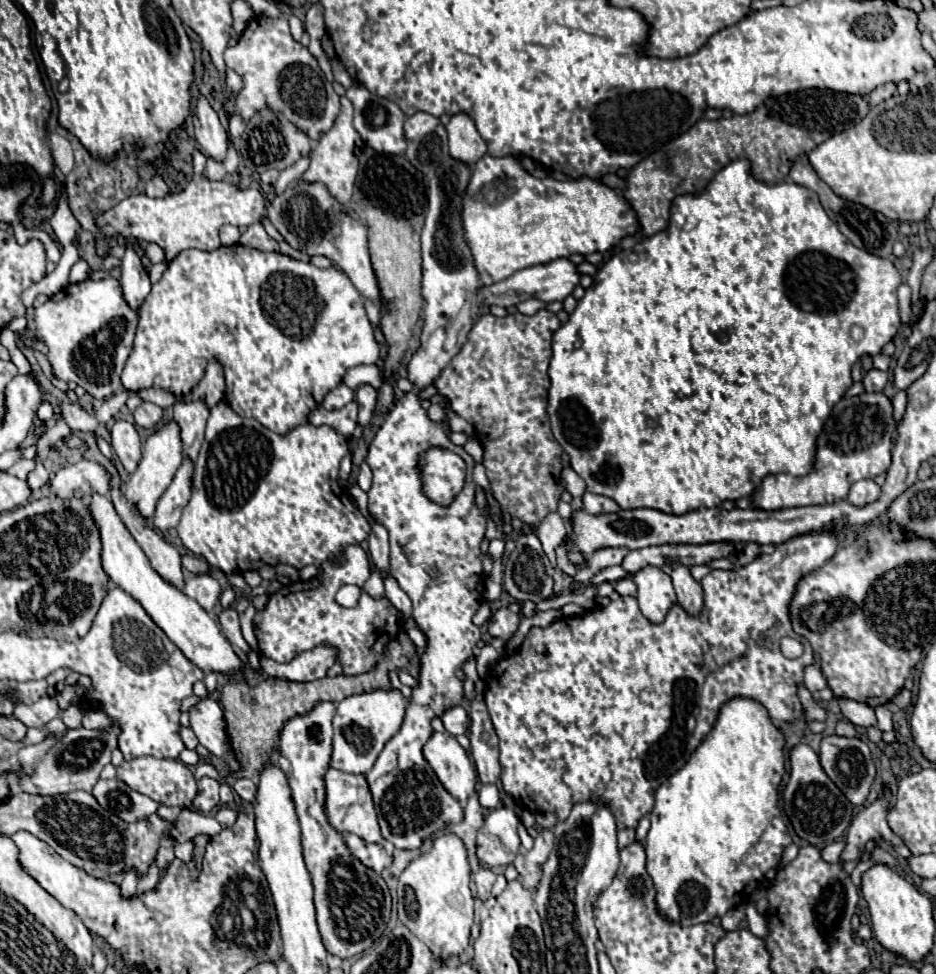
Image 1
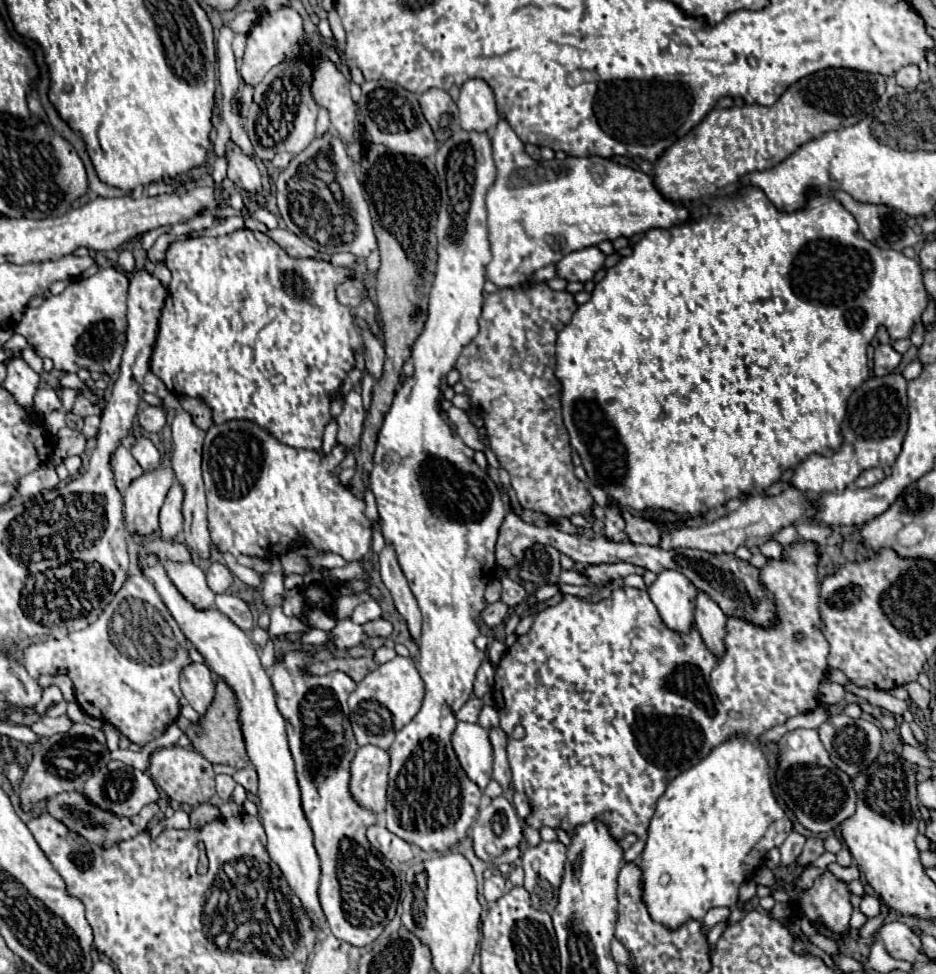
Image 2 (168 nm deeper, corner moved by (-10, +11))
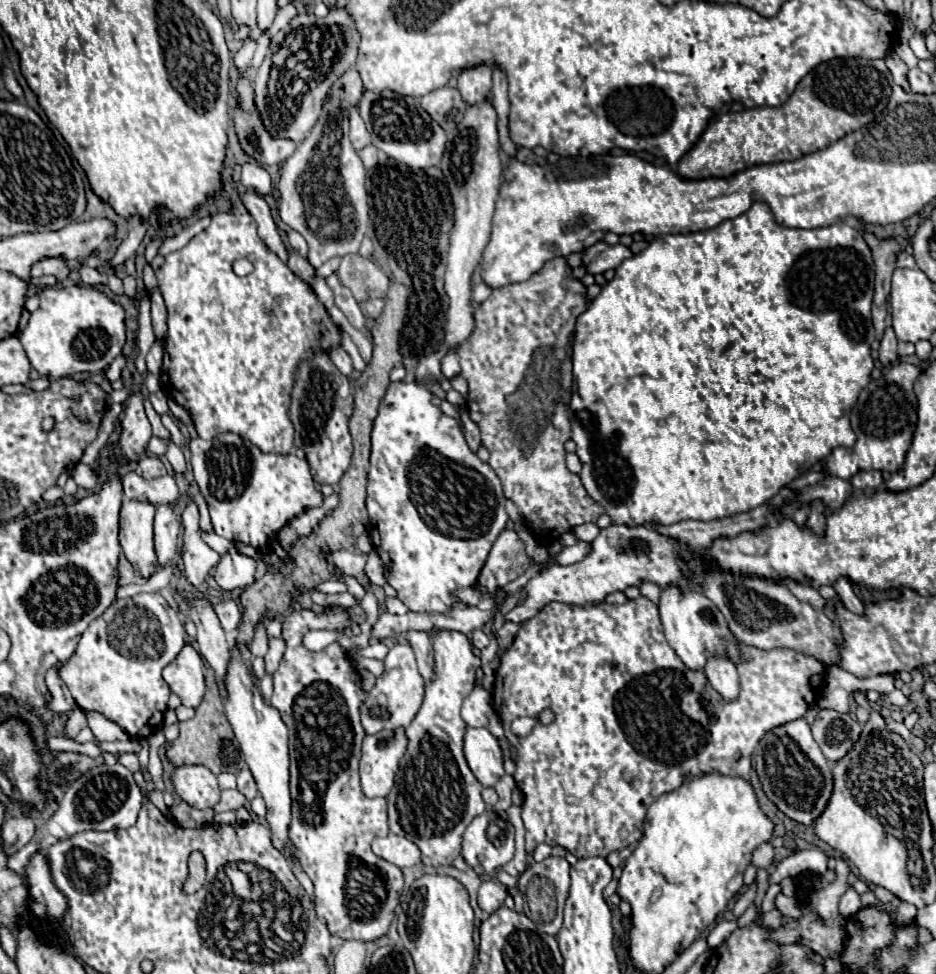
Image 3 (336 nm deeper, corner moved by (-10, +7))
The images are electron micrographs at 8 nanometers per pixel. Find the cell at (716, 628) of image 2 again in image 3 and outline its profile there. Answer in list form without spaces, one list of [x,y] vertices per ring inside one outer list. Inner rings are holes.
[[[713,656],[707,662],[705,674],[707,674],[707,680],[713,686],[713,690],[717,690],[725,702],[731,702],[739,696],[739,690],[741,690],[739,676],[737,676],[735,666],[729,660]]]

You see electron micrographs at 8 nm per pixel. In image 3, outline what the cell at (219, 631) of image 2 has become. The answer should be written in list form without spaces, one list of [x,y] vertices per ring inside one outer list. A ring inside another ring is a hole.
[[[231,660],[227,676],[225,676],[229,698],[225,700],[225,712],[233,732],[241,744],[241,752],[247,760],[247,766],[259,786],[261,796],[267,802],[267,824],[273,834],[273,844],[285,854],[291,856],[293,848],[287,848],[287,828],[291,820],[291,796],[289,796],[289,750],[287,750],[287,726],[283,724],[279,712],[271,708],[259,688],[255,686],[253,676],[249,674],[249,662]]]

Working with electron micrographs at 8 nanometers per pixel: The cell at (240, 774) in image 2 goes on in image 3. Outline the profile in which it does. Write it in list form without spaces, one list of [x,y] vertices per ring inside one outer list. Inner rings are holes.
[[[243,768],[243,770],[237,774],[237,788],[239,788],[239,792],[241,792],[247,800],[253,800],[253,798],[257,796],[257,784],[255,784],[249,768]]]

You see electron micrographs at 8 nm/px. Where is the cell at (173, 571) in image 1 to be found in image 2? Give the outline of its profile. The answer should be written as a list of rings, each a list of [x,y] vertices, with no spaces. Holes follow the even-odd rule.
[[[163,560],[163,566],[173,584],[177,586],[177,590],[187,600],[191,600],[191,604],[195,604],[197,608],[213,606],[215,594],[207,588],[205,574],[199,566],[195,566],[193,562],[173,562],[173,560]]]

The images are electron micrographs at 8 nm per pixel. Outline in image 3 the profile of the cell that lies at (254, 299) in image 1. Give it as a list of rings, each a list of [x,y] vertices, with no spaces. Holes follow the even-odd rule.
[[[215,214],[211,224],[185,248],[165,256],[165,264],[155,276],[167,306],[169,326],[167,338],[163,340],[165,356],[161,386],[165,394],[189,410],[199,438],[211,440],[217,434],[233,432],[253,442],[261,452],[295,454],[303,458],[303,452],[293,446],[293,428],[287,416],[295,368],[301,360],[311,358],[313,350],[329,350],[331,346],[341,344],[341,330],[331,322],[315,292],[275,254],[267,252],[257,236],[255,220],[251,220],[249,214]],[[239,258],[253,262],[253,274],[245,278],[235,276],[231,264]]]

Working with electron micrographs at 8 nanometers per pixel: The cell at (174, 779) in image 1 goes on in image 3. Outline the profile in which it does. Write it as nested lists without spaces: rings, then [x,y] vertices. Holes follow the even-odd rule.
[[[179,766],[173,770],[173,784],[177,794],[193,808],[207,810],[219,802],[217,776],[205,766]]]

